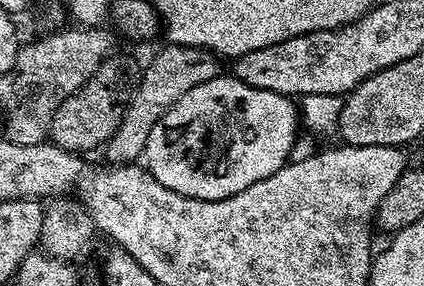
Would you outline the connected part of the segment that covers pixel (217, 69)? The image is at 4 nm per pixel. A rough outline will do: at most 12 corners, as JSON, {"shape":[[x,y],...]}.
{"shape":[[172,43],[150,59],[103,146],[120,167],[191,87],[222,72],[208,48]]}

